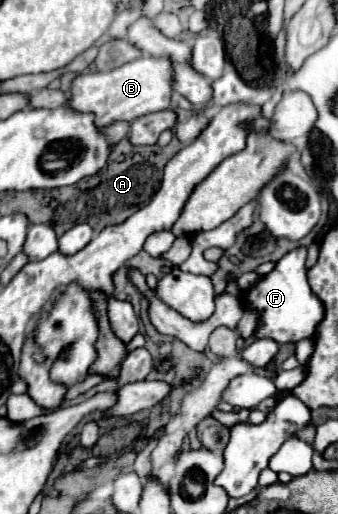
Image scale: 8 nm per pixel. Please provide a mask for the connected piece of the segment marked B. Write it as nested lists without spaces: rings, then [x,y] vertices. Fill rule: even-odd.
[[[142,56],[136,58],[136,62],[128,62],[110,72],[80,74],[72,82],[70,106],[78,112],[92,112],[96,116],[98,128],[106,128],[114,120],[132,122],[134,118],[140,118],[144,114],[170,108],[172,82],[174,82],[174,70],[170,58]]]

